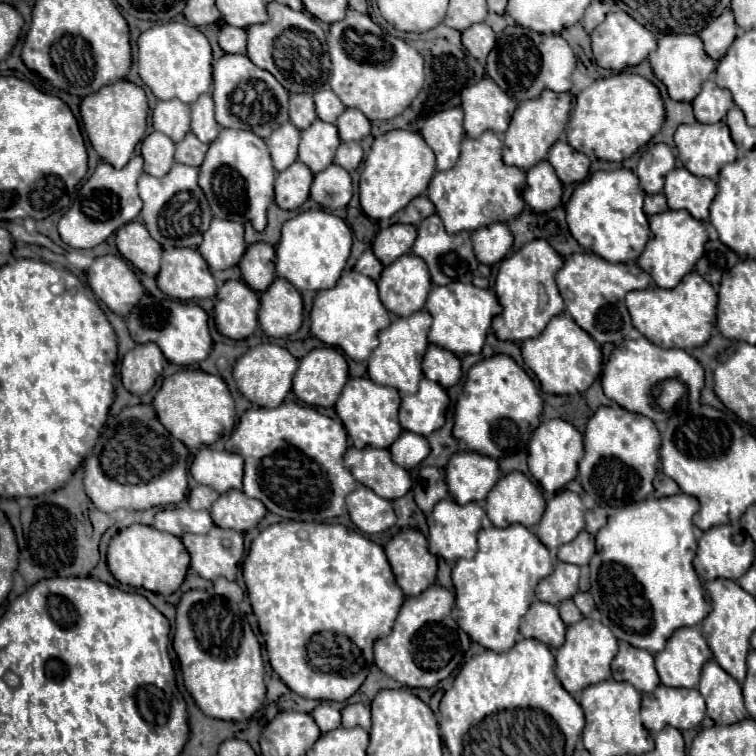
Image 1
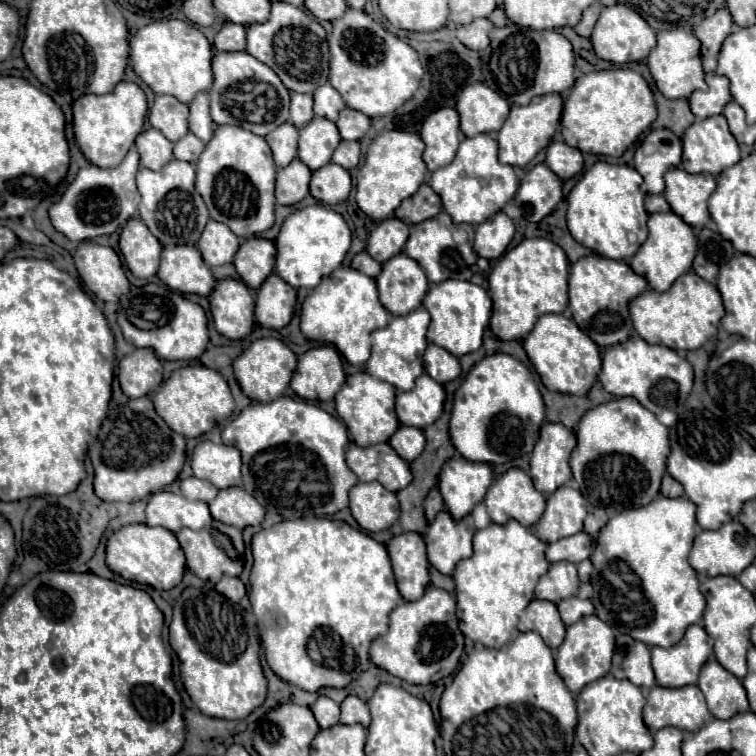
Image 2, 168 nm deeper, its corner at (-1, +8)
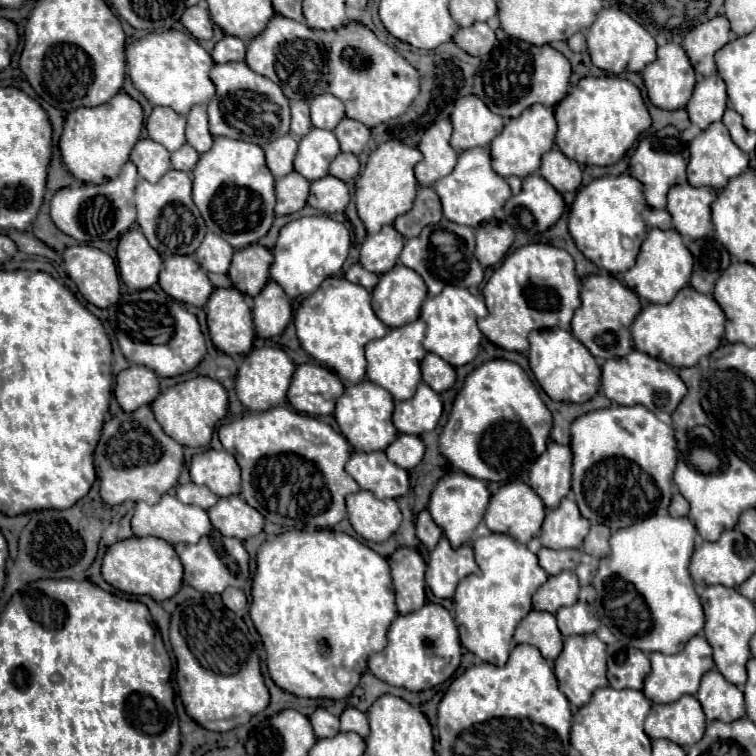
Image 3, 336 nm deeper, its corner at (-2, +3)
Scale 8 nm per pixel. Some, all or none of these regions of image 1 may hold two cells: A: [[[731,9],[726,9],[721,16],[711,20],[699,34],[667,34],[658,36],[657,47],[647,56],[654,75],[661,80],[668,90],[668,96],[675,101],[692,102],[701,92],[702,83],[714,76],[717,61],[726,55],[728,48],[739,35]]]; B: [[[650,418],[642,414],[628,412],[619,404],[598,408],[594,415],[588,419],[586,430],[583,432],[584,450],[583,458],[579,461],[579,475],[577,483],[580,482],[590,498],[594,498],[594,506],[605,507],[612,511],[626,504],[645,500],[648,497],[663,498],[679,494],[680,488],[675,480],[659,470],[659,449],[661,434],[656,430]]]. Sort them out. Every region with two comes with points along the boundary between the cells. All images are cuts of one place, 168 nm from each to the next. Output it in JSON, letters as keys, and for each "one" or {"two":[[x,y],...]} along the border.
{"A":{"two":[[699,34],[705,52],[716,61]]},"B":{"two":[[658,468],[652,480],[652,495]]}}

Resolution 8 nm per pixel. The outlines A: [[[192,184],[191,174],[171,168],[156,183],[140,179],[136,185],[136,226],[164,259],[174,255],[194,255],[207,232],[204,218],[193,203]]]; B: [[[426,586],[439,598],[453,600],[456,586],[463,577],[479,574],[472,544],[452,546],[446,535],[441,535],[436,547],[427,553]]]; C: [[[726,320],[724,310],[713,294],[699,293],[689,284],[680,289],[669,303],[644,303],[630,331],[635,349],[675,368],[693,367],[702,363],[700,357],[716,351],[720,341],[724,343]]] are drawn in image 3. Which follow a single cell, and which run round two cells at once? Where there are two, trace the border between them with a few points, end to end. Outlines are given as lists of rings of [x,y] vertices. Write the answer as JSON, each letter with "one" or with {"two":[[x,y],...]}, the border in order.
{"A":"one","B":"one","C":"one"}

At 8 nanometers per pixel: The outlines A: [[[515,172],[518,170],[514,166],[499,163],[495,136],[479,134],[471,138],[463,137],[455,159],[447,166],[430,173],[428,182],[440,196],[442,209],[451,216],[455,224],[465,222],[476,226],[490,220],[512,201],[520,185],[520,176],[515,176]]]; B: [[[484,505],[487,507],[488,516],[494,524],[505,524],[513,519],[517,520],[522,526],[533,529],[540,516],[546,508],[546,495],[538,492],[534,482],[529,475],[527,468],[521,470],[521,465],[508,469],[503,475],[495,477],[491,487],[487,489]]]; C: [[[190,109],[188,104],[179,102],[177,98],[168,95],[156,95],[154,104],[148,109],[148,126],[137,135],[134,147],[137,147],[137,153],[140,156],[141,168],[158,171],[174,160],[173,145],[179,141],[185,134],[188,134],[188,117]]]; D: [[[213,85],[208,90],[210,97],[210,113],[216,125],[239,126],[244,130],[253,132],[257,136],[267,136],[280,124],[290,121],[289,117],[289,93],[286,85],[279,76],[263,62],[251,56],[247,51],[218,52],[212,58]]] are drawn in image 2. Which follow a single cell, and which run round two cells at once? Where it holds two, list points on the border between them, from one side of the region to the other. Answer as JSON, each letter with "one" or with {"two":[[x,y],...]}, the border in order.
{"A":"one","B":"one","C":{"two":[[148,126],[158,129],[173,143]]},"D":"one"}

